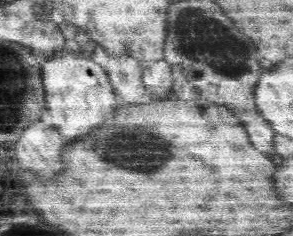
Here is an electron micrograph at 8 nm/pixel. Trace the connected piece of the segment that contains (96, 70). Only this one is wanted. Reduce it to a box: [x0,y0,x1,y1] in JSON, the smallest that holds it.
[41,51,122,142]

